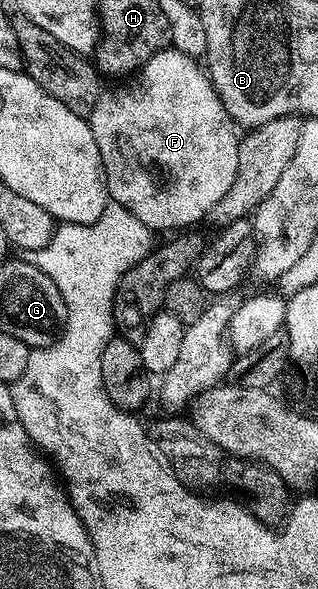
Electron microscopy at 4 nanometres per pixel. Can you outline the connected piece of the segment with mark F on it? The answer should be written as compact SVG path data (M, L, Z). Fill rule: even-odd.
M172 49L156 51L141 68L139 78L141 80L131 84L130 87L117 87L114 91L102 90L95 109L87 116L89 128L95 137L95 145L99 145L99 157L105 170L105 189L108 198L114 203L123 205L132 215L139 217L139 221L143 221L145 227L154 232L169 230L172 232L174 229L192 228L200 219L204 220L208 216L209 210L219 201L219 197L223 197L223 193L227 193L227 189L231 189L231 181L235 181L235 173L239 169L239 153L237 152L239 135L233 132L234 124L231 122L229 114L226 113L221 98L217 96L217 90L213 88L208 74L203 70L202 64L190 58L189 55Z

